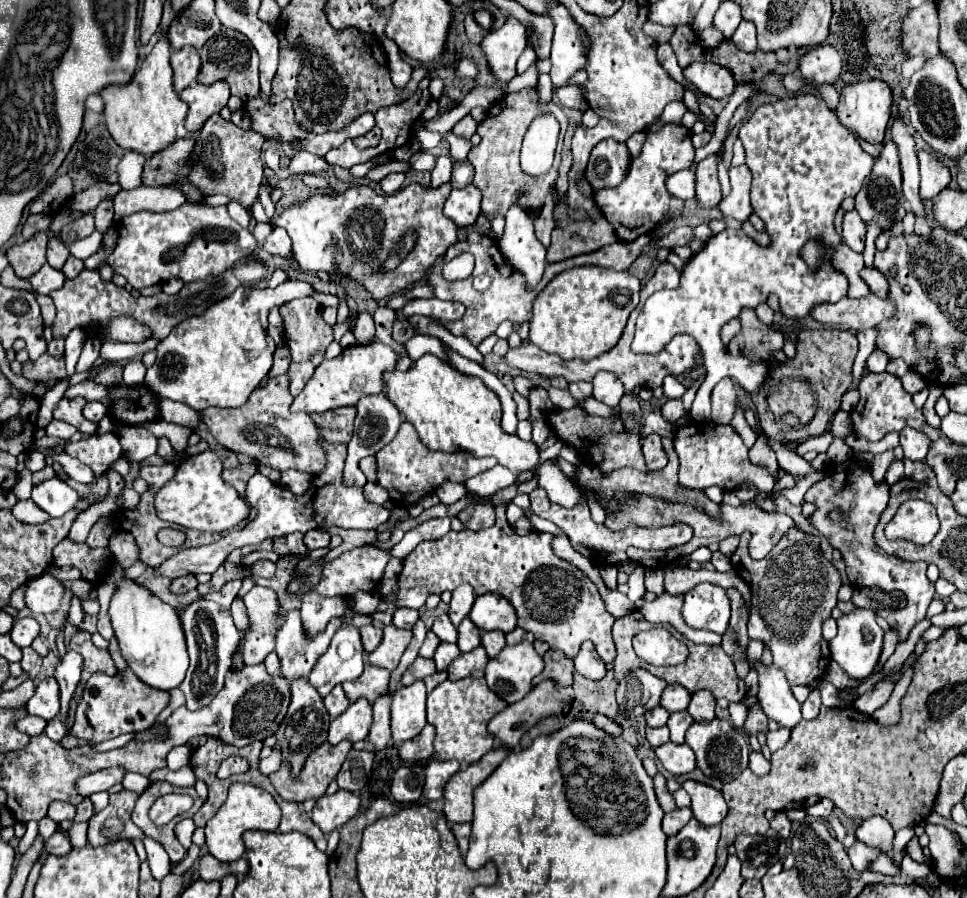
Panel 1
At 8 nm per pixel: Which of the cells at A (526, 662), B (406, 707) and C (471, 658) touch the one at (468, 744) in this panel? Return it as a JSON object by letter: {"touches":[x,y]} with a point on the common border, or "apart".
{"A":{"touches":[494,693]},"B":{"touches":[424,708]},"C":{"touches":[465,676]}}

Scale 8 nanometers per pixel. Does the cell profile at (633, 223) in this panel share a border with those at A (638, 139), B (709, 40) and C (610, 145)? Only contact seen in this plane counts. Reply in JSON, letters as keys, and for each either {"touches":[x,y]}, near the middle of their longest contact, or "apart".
{"A":{"touches":[641,147]},"B":"apart","C":{"touches":[619,183]}}

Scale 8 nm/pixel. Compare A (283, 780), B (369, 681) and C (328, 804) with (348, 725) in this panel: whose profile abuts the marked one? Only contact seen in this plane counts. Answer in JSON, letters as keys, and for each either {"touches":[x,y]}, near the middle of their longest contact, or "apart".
{"A":{"touches":[339,742]},"B":{"touches":[365,698]},"C":"apart"}

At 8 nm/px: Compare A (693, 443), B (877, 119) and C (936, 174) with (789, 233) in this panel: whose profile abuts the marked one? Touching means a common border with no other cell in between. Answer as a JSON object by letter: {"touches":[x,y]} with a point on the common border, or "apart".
{"A":{"touches":[700,420]},"B":{"touches":[843,125]},"C":"apart"}

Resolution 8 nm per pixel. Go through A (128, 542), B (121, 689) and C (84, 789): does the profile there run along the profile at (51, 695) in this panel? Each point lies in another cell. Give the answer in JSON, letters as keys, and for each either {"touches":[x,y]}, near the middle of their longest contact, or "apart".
{"A":"apart","B":"apart","C":"apart"}

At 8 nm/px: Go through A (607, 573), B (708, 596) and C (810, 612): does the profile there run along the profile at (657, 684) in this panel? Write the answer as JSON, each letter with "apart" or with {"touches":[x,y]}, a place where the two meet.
{"A":"apart","B":"apart","C":"apart"}

